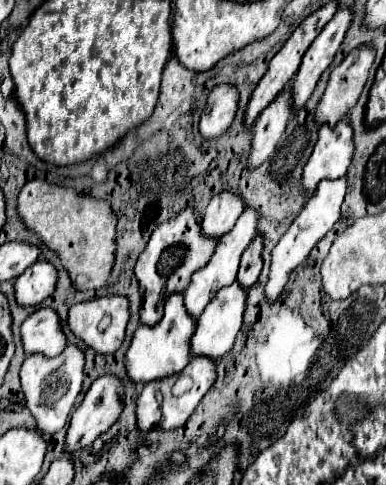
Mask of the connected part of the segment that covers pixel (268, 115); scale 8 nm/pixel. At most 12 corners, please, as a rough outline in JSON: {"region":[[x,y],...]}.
{"region":[[291,87],[263,109],[253,123],[249,165],[275,151],[293,117]]}

